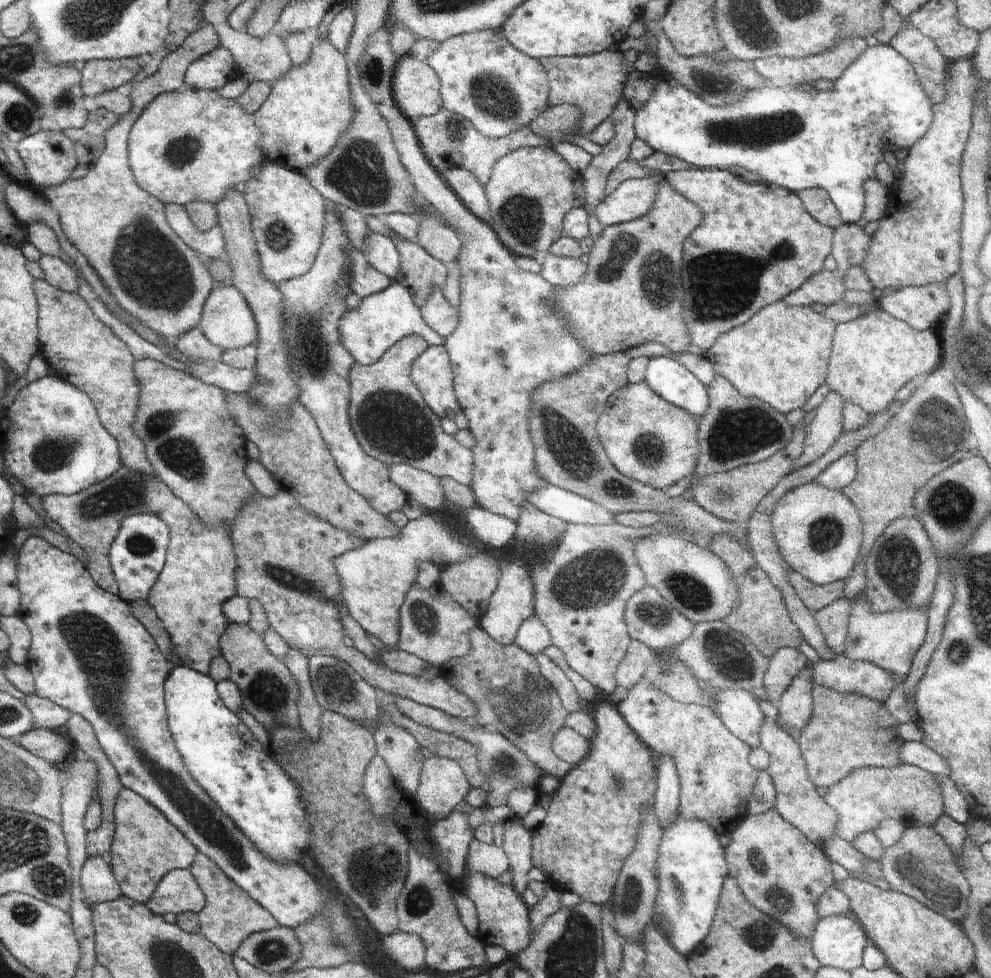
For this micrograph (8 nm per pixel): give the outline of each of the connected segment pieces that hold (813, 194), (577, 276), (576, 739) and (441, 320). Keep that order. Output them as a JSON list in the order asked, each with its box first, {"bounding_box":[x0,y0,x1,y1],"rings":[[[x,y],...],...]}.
[{"bounding_box":[794,188,843,229],"rings":[[[810,188],[800,192],[794,192],[794,194],[800,197],[808,214],[820,222],[820,224],[835,229],[843,223],[838,209],[825,190],[821,188]]]},{"bounding_box":[540,253,587,288],"rings":[[[549,253],[540,267],[540,275],[544,280],[556,288],[568,288],[584,278],[587,266],[580,259],[559,257]]]},{"bounding_box":[552,727,590,765],"rings":[[[564,727],[552,739],[552,750],[571,765],[580,764],[590,750],[590,742],[571,728]]]},{"bounding_box":[420,288,459,338],"rings":[[[434,288],[430,292],[430,298],[426,300],[426,306],[420,309],[424,322],[428,324],[440,338],[452,336],[459,322],[459,310],[452,308],[448,300],[442,294],[443,290]]]}]

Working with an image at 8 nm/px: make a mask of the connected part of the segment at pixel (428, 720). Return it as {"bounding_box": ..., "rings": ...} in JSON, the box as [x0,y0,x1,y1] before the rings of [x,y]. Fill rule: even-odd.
{"bounding_box":[391,695,543,807],"rings":[[[391,695],[393,695],[394,704],[406,718],[410,718],[416,724],[428,726],[434,728],[434,730],[446,732],[446,734],[452,734],[456,738],[460,738],[460,740],[470,742],[476,748],[476,752],[479,753],[480,770],[484,772],[484,776],[488,778],[488,784],[490,784],[489,791],[487,792],[488,807],[506,805],[508,794],[512,790],[522,790],[522,788],[528,788],[528,786],[536,786],[539,778],[543,775],[538,766],[534,762],[530,762],[528,756],[520,748],[514,746],[510,740],[506,740],[498,731],[480,726],[472,720],[448,716],[448,714],[441,710],[418,704],[418,702],[410,700],[410,698]]]}

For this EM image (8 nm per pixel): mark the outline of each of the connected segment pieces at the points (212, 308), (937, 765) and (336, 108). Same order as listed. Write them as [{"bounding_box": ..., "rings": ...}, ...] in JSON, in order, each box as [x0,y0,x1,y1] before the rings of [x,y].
[{"bounding_box":[198,285,258,351],"rings":[[[220,285],[220,288],[212,289],[210,296],[204,303],[202,318],[198,327],[212,344],[223,351],[230,350],[230,348],[242,348],[242,346],[250,345],[258,339],[258,324],[254,320],[252,309],[244,300],[242,292],[234,285]]]},{"bounding_box":[900,741,950,778],"rings":[[[904,741],[900,748],[900,760],[903,764],[918,766],[934,776],[950,778],[950,768],[946,760],[920,741]]]},{"bounding_box":[253,33,354,171],"rings":[[[312,33],[310,41],[308,62],[290,66],[286,74],[273,81],[266,101],[253,114],[254,124],[262,132],[264,160],[291,171],[304,170],[326,156],[338,136],[350,128],[354,116],[344,55],[327,37]]]}]

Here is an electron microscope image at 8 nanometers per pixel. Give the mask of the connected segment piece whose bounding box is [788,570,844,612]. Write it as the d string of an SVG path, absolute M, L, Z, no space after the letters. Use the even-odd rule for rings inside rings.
M791 570L788 576L790 576L794 592L798 594L804 606L811 612L822 610L825 606L844 597L844 581L822 586L810 582L795 570Z

